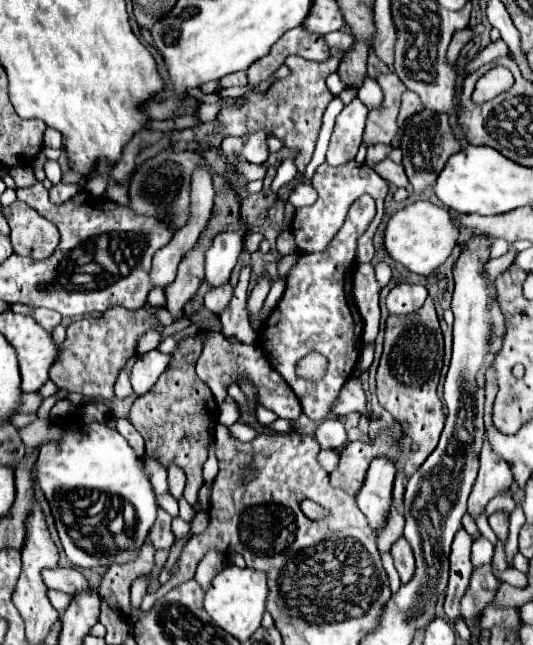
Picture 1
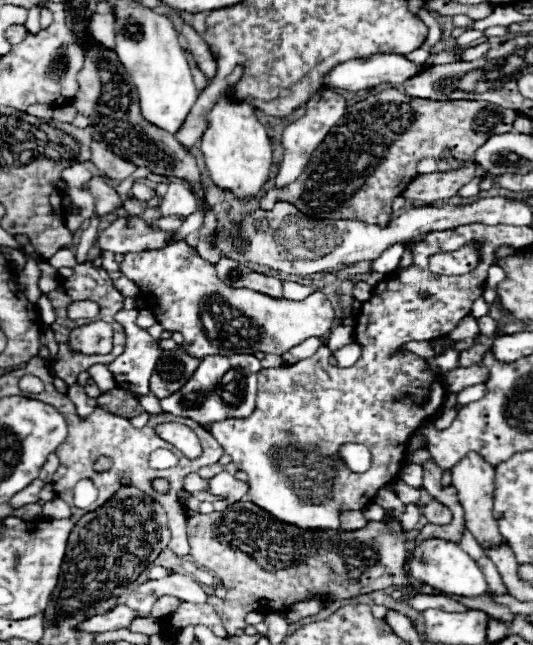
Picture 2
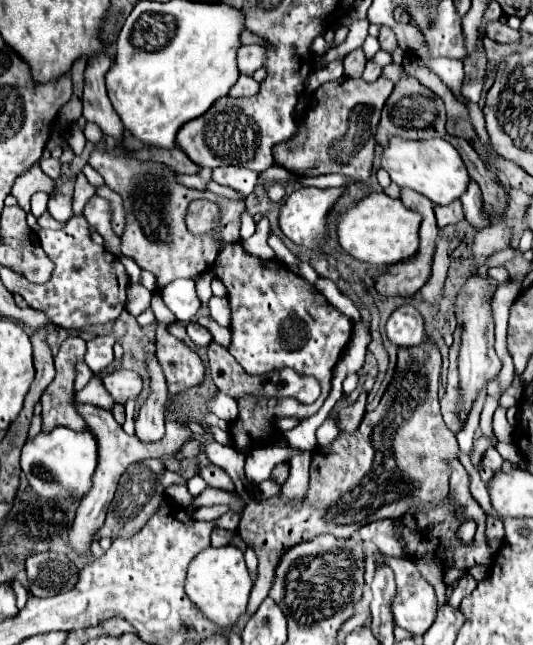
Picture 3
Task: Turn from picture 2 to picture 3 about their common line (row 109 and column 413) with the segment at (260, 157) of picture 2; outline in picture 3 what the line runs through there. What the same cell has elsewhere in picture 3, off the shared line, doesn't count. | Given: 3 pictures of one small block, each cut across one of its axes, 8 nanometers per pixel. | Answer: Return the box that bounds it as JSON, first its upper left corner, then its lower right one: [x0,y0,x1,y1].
[336,192,420,266]

